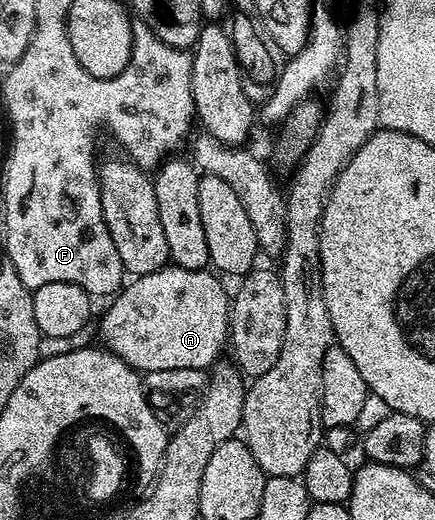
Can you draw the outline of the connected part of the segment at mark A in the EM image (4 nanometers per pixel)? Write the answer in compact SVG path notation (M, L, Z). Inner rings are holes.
M175 264L166 265L149 274L135 275L109 301L113 302L109 304L108 311L100 322L103 345L123 362L130 364L133 370L144 374L162 372L165 368L207 371L223 350L225 353L230 338L230 294L229 291L224 291L219 280L221 281L211 269L191 270Z

